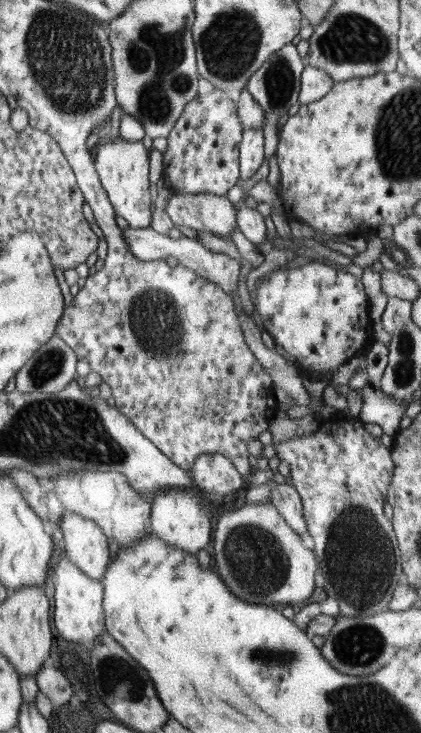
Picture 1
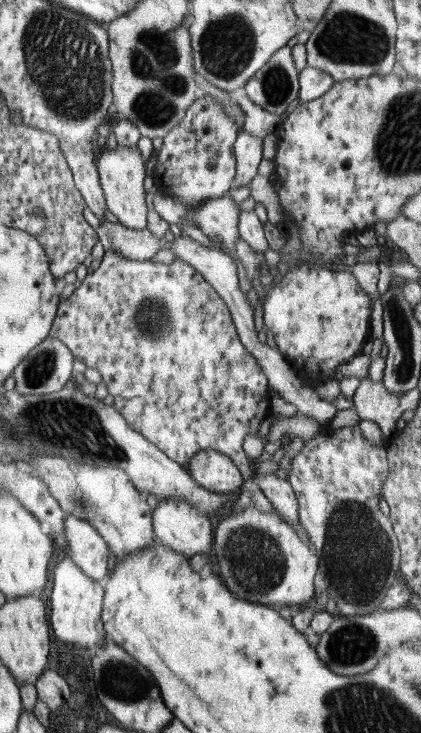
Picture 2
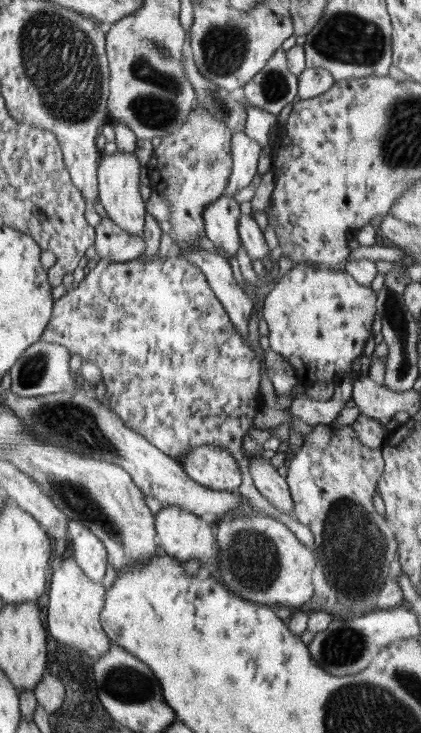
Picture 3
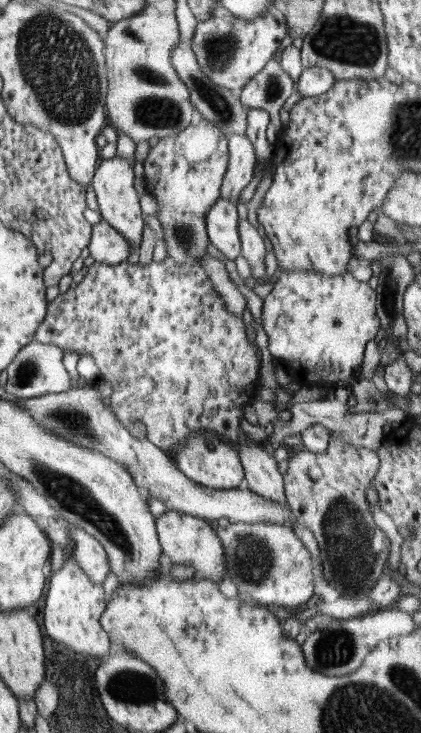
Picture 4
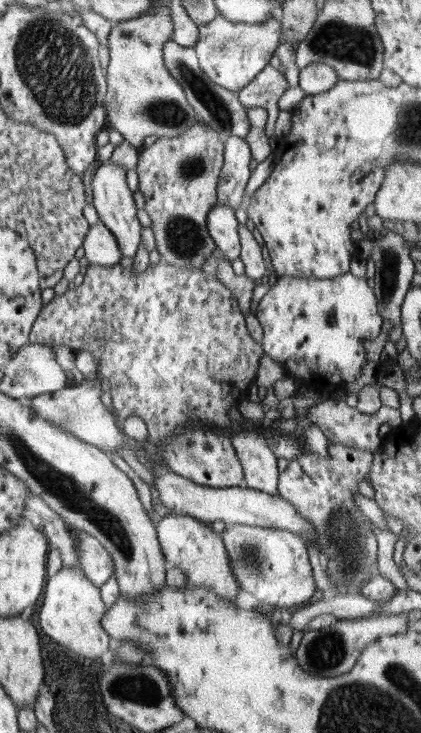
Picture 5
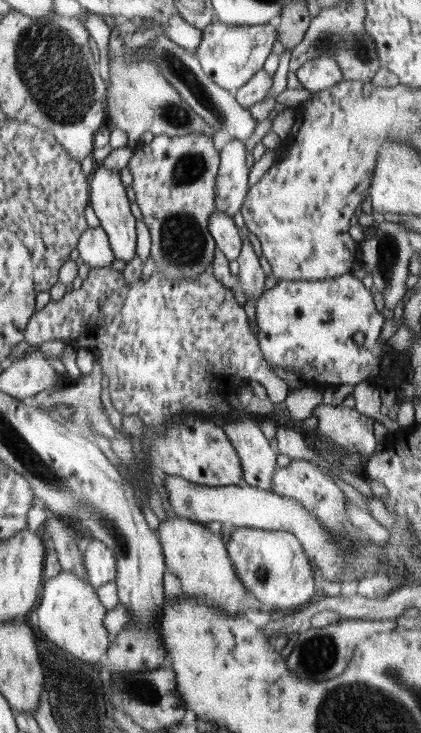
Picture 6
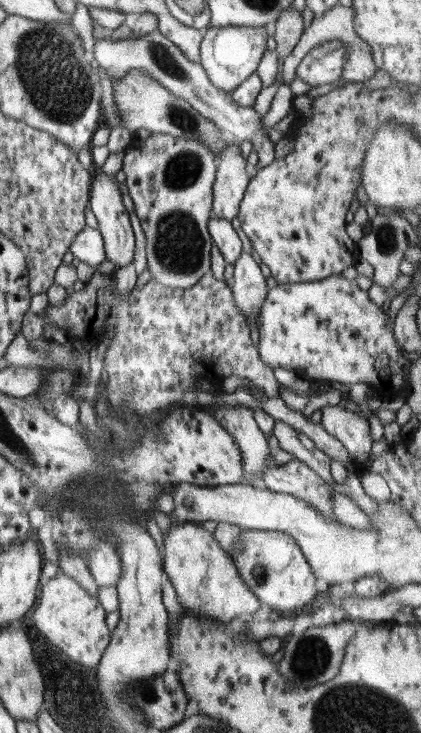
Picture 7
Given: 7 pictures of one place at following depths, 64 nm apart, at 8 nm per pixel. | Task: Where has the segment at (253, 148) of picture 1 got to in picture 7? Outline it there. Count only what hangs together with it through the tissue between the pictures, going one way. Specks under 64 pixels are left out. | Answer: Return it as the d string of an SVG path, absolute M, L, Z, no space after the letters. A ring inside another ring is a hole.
M240 142L231 143L220 152L213 184L212 216L229 221L238 216L250 179L246 174L246 163Z

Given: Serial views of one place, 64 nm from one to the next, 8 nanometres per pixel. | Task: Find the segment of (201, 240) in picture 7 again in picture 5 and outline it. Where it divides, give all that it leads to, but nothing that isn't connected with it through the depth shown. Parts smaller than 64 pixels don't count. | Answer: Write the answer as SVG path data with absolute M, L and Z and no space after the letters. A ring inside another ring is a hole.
M197 122L181 135L157 137L155 143L144 147L138 155L138 165L135 168L139 180L138 190L146 200L144 208L152 220L156 250L168 266L176 269L206 269L207 263L213 259L212 252L216 245L207 230L207 218L212 207L217 204L218 177L224 165L224 149L225 145L219 139L218 132L203 122Z

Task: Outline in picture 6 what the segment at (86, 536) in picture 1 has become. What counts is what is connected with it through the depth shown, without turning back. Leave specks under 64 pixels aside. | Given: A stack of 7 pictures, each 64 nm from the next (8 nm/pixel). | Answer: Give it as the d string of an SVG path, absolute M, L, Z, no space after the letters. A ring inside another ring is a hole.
M90 536L83 541L81 548L88 582L93 587L98 588L116 580L117 561L104 542Z

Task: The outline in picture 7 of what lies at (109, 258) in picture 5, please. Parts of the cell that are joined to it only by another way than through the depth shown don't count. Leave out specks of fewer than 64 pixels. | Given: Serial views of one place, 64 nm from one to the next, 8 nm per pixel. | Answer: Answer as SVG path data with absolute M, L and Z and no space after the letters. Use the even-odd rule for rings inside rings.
M85 228L76 235L74 242L70 243L70 252L74 258L80 262L86 262L96 268L101 262L106 260L106 250L104 250L104 238L96 229Z

